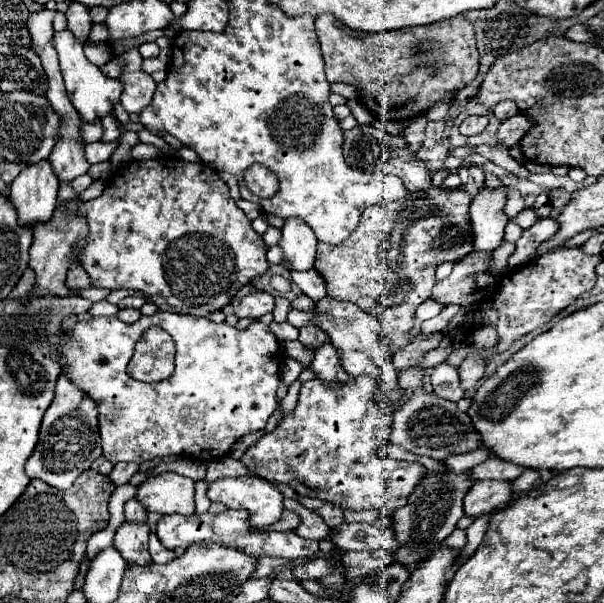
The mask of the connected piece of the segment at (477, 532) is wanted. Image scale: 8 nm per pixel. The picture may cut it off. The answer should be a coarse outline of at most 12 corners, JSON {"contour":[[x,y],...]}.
{"contour":[[490,514],[478,516],[466,530],[466,546],[458,550],[462,564],[478,550]]}

